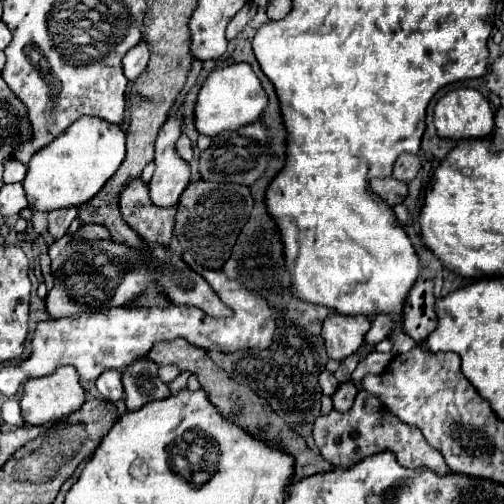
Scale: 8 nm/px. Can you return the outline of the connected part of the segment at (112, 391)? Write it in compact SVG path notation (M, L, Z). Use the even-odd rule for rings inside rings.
M104 370L98 378L96 378L96 388L102 394L104 400L110 402L118 402L124 394L122 390L122 374L118 370Z

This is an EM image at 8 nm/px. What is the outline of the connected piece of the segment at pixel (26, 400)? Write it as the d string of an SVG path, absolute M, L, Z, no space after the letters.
M62 366L58 368L54 374L46 376L46 378L32 378L30 382L24 384L24 394L20 400L20 408L22 408L22 418L26 424L48 424L54 422L58 418L68 418L70 414L78 412L84 404L84 388L80 386L80 378L74 366Z

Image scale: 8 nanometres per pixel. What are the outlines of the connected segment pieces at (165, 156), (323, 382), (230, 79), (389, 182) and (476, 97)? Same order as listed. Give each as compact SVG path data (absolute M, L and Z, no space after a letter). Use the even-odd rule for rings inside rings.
M182 112L168 114L156 136L156 172L150 180L150 198L156 206L174 206L190 182L190 166L176 152L176 140L182 136Z
M324 370L324 372L320 374L320 388L322 388L322 392L324 392L326 396L332 396L332 394L336 392L336 388L338 388L338 380L334 378L332 372Z
M246 62L232 64L220 70L214 70L208 80L204 82L198 102L196 102L196 128L200 134L206 136L216 136L222 130L238 130L246 124L258 122L268 106L268 96L254 74L252 66Z
M392 176L388 178L372 178L370 180L370 188L372 192L376 192L388 206L394 206L398 202L404 200L404 196L408 194L408 188L406 188L406 182L400 182Z
M456 88L436 102L434 126L450 140L488 138L494 130L494 112L478 90Z

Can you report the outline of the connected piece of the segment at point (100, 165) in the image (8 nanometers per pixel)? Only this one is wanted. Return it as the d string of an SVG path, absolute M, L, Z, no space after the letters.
M82 116L70 124L62 136L38 150L28 162L24 190L28 202L36 210L58 210L88 202L120 168L126 154L126 134L118 124L94 116Z

